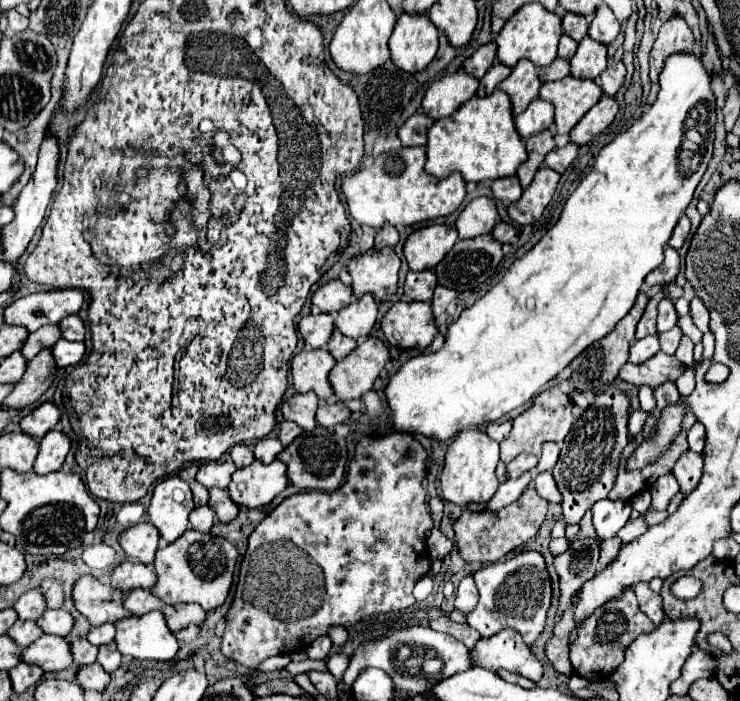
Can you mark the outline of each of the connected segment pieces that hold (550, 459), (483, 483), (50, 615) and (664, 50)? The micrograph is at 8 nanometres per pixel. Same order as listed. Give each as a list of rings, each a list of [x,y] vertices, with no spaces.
[[[548,442],[542,446],[542,456],[538,460],[538,466],[536,470],[538,472],[546,472],[546,470],[552,470],[554,464],[558,460],[558,444],[556,442]]]
[[[480,428],[462,430],[446,452],[446,464],[440,476],[444,500],[454,502],[462,508],[466,508],[468,502],[488,502],[498,490],[496,466],[498,466],[498,442],[492,442]]]
[[[58,608],[58,610],[44,610],[42,616],[36,620],[36,624],[42,628],[44,634],[56,634],[56,636],[66,636],[72,630],[72,616]]]
[[[672,16],[664,22],[664,26],[658,32],[658,38],[652,46],[650,52],[650,80],[658,82],[658,74],[664,68],[664,60],[672,54],[672,52],[684,52],[684,50],[692,50],[694,44],[694,36],[692,30],[688,28],[686,20],[682,16]]]

